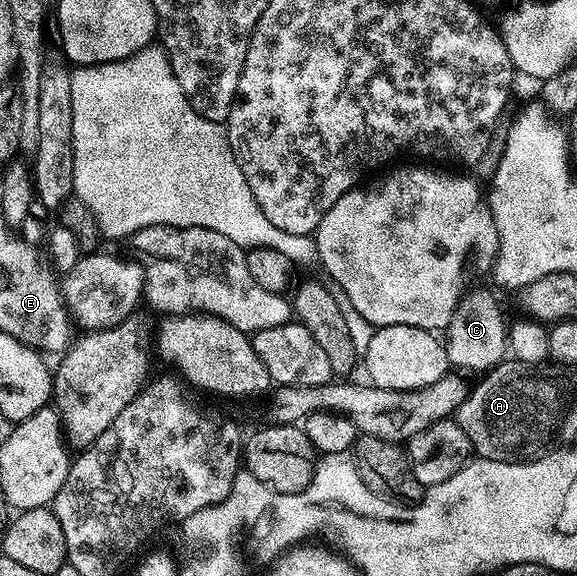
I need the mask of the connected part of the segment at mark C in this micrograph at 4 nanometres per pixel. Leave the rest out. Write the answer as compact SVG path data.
M470 287L468 291L462 295L462 298L457 303L457 308L451 314L451 318L449 319L449 325L443 329L443 340L445 346L445 352L449 355L449 363L452 365L454 369L457 370L465 370L461 368L485 368L481 370L493 370L496 369L497 365L502 363L506 359L507 353L505 353L505 348L507 352L507 323L505 324L505 316L501 313L501 308L497 305L497 300L492 296L491 293L488 292L485 288L473 288Z

